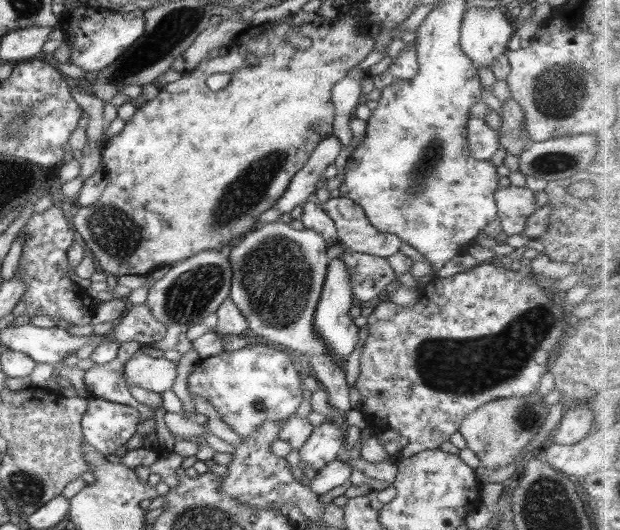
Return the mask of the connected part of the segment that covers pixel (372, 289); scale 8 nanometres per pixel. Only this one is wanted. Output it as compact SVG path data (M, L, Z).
M344 249L338 259L349 273L354 297L367 303L397 283L394 270L383 257Z

